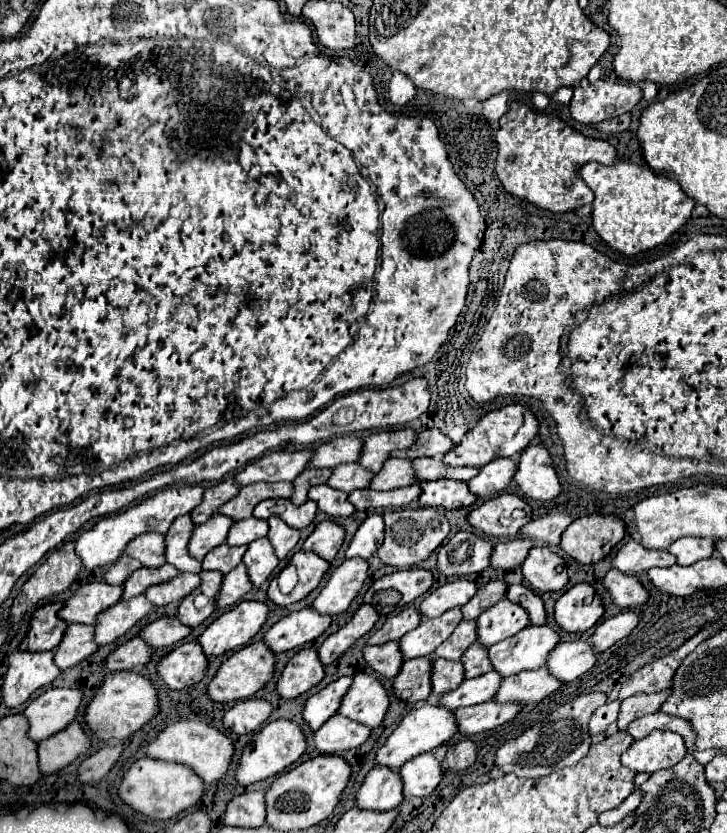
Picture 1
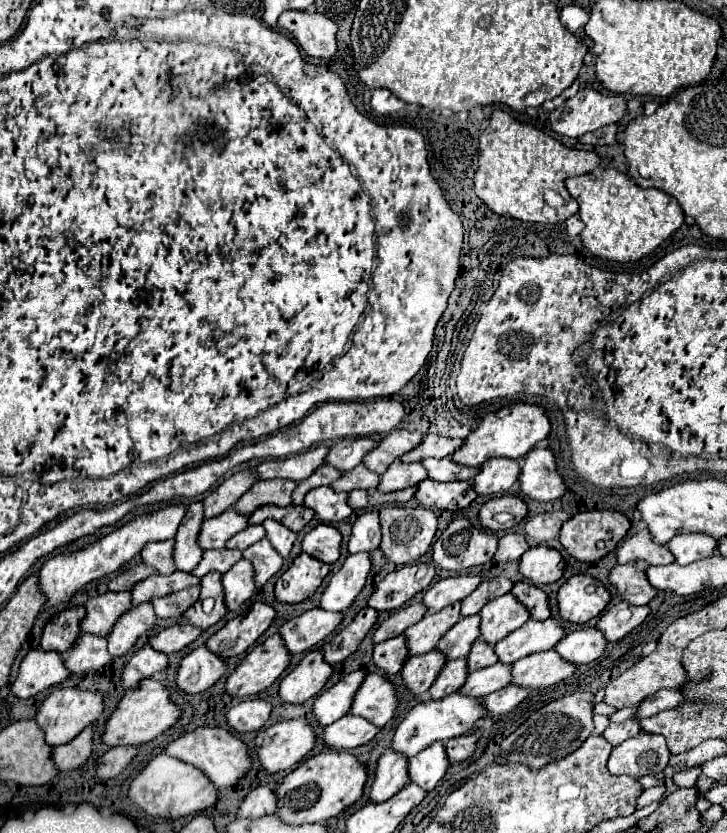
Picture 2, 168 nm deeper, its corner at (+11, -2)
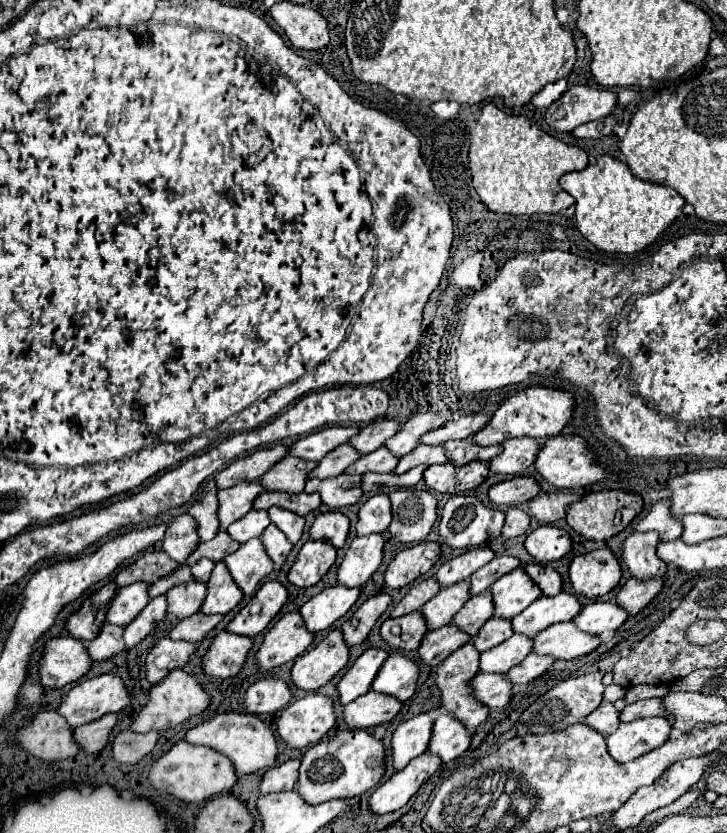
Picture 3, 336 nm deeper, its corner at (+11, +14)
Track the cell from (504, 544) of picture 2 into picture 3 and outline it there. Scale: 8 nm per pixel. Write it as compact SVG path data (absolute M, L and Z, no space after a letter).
M510 508L506 512L506 522L502 528L502 536L504 538L516 538L526 534L530 528L530 514L520 510L520 508Z

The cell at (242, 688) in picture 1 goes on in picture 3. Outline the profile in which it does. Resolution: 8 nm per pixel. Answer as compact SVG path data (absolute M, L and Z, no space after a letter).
M300 612L284 614L266 634L264 644L256 654L256 664L262 670L272 670L290 660L296 660L312 644L314 634L308 632Z

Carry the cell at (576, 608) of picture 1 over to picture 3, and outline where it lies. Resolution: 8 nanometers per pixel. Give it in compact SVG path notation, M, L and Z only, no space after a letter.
M598 548L588 554L576 556L570 566L570 582L576 594L586 598L606 596L618 586L622 568L610 548Z

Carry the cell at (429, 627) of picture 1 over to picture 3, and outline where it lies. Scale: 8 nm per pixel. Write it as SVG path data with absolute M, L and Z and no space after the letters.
M462 580L452 586L444 586L442 592L438 592L432 600L428 600L422 606L422 614L426 618L426 624L430 630L436 630L440 626L446 626L452 622L454 614L464 606L464 602L470 600L470 582Z

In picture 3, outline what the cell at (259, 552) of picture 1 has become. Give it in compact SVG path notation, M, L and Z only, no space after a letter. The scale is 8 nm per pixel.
M270 524L262 534L262 542L264 542L264 548L266 548L268 556L272 558L274 566L280 568L292 550L292 544L288 542L286 534L282 530L278 530L274 524Z

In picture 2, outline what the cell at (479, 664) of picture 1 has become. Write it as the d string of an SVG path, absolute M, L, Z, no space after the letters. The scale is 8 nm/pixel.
M476 640L472 644L472 650L468 654L468 672L474 672L474 670L480 670L480 668L486 668L486 666L492 666L496 664L496 654L492 652L492 646L490 644L484 644L482 640Z

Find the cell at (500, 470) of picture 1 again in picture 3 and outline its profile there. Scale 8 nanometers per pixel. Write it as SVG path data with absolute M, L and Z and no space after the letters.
M510 438L504 444L504 450L496 460L490 462L490 474L508 474L518 476L524 474L536 460L542 444L534 438Z

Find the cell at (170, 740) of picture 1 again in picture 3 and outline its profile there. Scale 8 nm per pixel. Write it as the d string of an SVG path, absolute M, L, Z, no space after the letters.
M238 712L218 714L218 716L210 718L208 722L202 722L198 726L194 726L192 730L188 730L184 740L192 742L192 744L210 746L210 748L226 754L232 760L238 776L246 776L246 774L254 774L264 768L272 768L276 754L278 754L278 744L276 744L274 732L256 714L238 714Z

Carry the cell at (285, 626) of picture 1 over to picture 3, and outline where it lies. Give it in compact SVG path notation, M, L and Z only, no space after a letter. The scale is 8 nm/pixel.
M342 584L322 590L318 596L308 600L300 608L306 628L310 632L320 632L330 628L338 618L342 618L354 606L358 596L360 596L360 588L348 588Z

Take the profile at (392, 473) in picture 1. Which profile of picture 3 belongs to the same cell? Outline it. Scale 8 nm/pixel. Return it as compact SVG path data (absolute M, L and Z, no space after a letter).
M420 444L414 452L400 458L400 464L396 466L394 474L404 474L404 472L408 472L408 470L420 466L420 464L432 466L432 464L446 464L446 462L448 462L448 456L446 456L442 446L424 446L424 444Z

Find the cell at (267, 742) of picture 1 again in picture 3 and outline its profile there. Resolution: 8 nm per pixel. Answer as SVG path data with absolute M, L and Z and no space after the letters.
M308 694L284 708L278 718L278 734L290 748L308 748L318 744L334 724L334 702L322 694Z

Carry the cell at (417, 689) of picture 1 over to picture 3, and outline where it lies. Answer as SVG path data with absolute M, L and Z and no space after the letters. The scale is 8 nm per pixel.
M448 624L448 626L442 626L438 630L430 630L424 636L424 640L418 648L418 654L428 666L438 666L454 650L458 650L460 646L464 646L468 642L472 642L472 636L468 636L460 628L454 628L452 624Z

